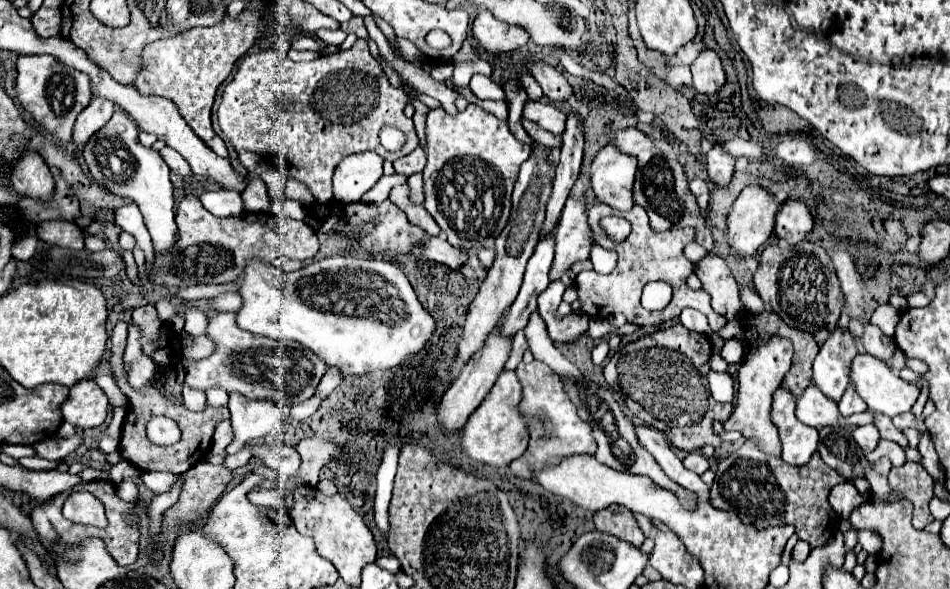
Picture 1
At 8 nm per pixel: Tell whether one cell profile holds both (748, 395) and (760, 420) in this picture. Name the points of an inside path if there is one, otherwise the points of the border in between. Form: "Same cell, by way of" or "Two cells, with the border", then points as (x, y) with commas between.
Same cell, by way of (759, 421)

